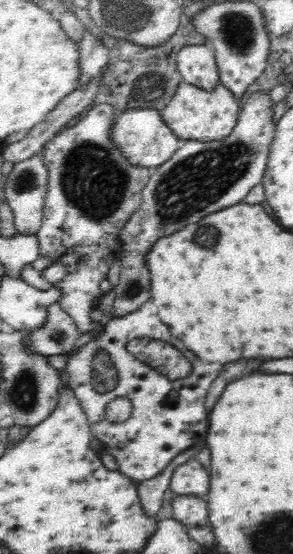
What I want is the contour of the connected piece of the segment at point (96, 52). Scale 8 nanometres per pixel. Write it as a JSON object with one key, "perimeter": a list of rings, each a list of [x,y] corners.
{"perimeter":[[[89,30],[83,34],[79,46],[79,67],[82,73],[79,86],[82,87],[98,76],[102,76],[103,69],[109,62],[109,49]]]}

